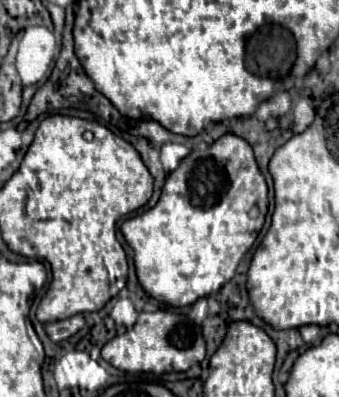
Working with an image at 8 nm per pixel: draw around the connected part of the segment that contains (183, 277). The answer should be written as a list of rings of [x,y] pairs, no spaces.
[[[223,135],[213,145],[193,149],[183,163],[169,173],[157,205],[127,219],[121,233],[133,249],[135,271],[141,287],[157,301],[171,307],[185,307],[221,289],[233,275],[241,257],[255,243],[267,215],[267,183],[257,167],[251,145],[237,135]]]

